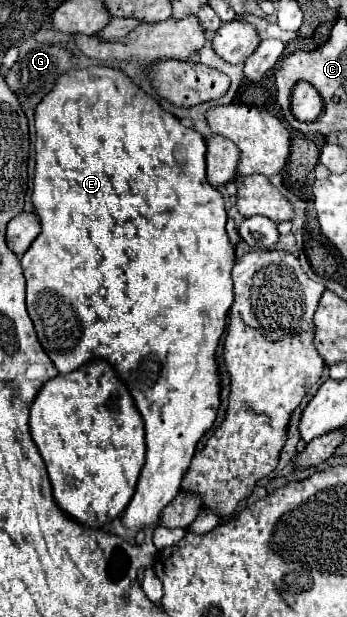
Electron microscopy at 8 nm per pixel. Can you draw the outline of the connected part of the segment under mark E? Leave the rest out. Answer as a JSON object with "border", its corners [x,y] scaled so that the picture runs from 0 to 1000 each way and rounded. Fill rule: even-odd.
{"border":[[[268,107],[268,113],[251,110],[182,120],[170,126],[170,136],[159,136],[159,143],[118,162],[112,175],[101,178],[101,207],[107,207],[107,227],[101,227],[107,269],[95,288],[95,334],[118,353],[124,373],[61,418],[78,454],[78,506],[101,525],[101,538],[130,574],[147,580],[147,587],[176,606],[222,600],[228,593],[262,587],[262,580],[291,580],[314,587],[331,596],[337,609],[366,622],[389,648],[389,658],[418,684],[424,746],[406,762],[389,804],[378,807],[349,843],[354,853],[406,859],[412,853],[452,849],[464,827],[510,804],[527,768],[539,765],[545,749],[562,736],[562,723],[579,713],[579,707],[614,690],[637,655],[637,622],[631,622],[637,616],[620,571],[648,538],[654,506],[671,493],[666,434],[677,425],[677,405],[660,395],[660,382],[648,376],[648,360],[654,360],[648,331],[637,314],[591,288],[591,246],[597,246],[591,224],[573,214],[533,207],[499,185],[476,182],[360,120],[343,120],[343,113]]]}

